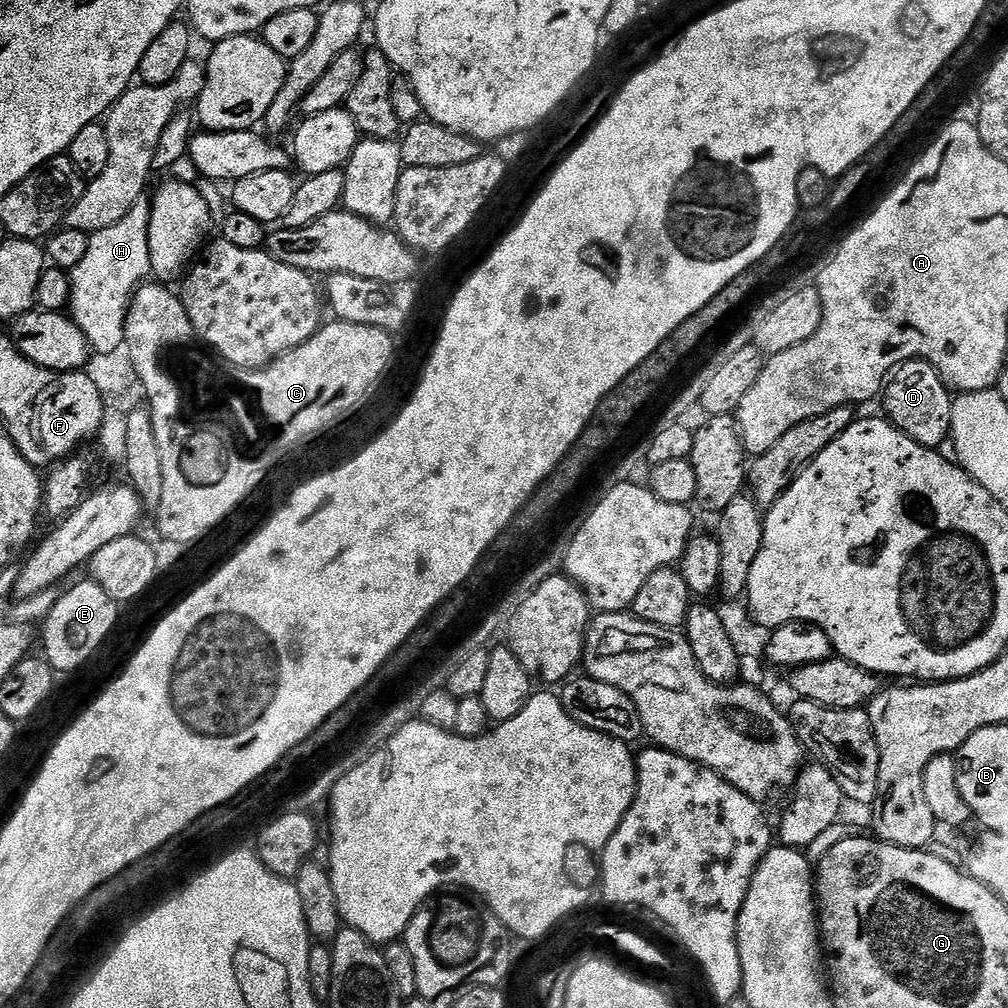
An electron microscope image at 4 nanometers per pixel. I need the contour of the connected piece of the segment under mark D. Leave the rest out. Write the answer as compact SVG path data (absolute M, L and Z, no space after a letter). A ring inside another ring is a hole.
M908 360L891 373L882 392L883 415L891 420L914 442L927 448L939 449L940 443L949 439L952 431L953 393L929 360Z

